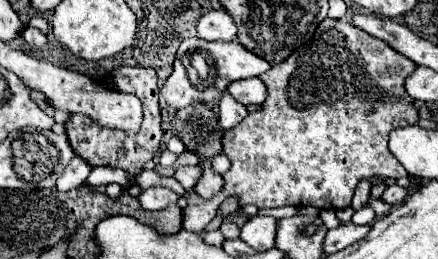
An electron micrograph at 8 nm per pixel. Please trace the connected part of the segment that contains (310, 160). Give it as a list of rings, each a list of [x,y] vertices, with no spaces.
[[[326,18],[318,24],[314,38],[298,48],[296,52],[290,54],[288,60],[284,60],[282,64],[274,64],[268,72],[264,72],[264,76],[260,76],[260,80],[266,84],[268,88],[268,98],[264,102],[264,108],[260,112],[252,112],[248,114],[238,126],[230,128],[224,134],[224,154],[230,158],[230,170],[224,174],[224,188],[220,196],[214,196],[208,202],[200,202],[200,204],[192,204],[186,206],[182,210],[182,228],[200,234],[204,230],[204,226],[214,218],[216,208],[230,196],[234,196],[238,200],[238,206],[244,208],[246,204],[256,204],[258,208],[276,208],[276,206],[314,206],[318,210],[340,210],[340,208],[348,208],[354,196],[354,190],[358,186],[360,180],[376,176],[376,174],[386,174],[386,176],[408,176],[408,172],[404,172],[404,166],[388,152],[388,134],[394,128],[402,128],[402,126],[412,126],[418,122],[418,110],[412,106],[412,98],[406,94],[404,90],[404,80],[414,72],[416,64],[412,64],[412,60],[408,60],[406,56],[396,54],[396,50],[392,50],[388,44],[384,44],[382,40],[376,40],[372,36],[368,36],[364,30],[356,28],[352,22],[348,20],[332,20]]]

